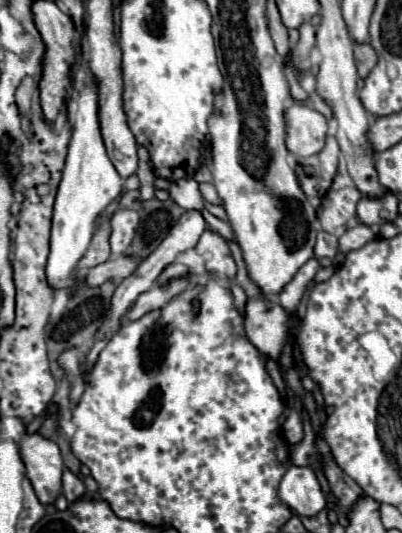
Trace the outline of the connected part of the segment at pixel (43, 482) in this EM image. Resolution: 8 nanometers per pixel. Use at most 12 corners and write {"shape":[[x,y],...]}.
{"shape":[[24,435],[20,453],[38,501],[62,495],[58,445]]}

